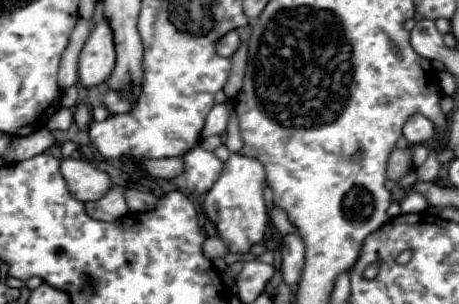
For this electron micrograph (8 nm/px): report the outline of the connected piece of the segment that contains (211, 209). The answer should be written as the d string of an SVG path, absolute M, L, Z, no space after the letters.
M232 153L230 159L224 163L224 171L208 191L204 209L208 217L214 221L220 239L226 243L228 253L248 255L250 247L264 239L264 231L268 225L268 213L264 203L264 167L256 159L248 159L240 153Z

